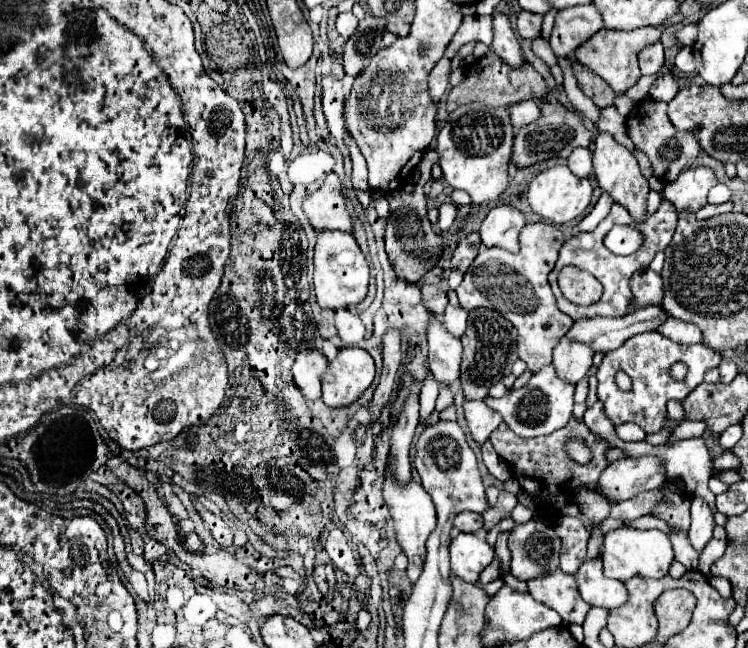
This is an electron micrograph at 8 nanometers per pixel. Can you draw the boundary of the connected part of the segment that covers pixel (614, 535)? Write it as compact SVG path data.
M621 525L619 529L605 533L601 547L601 561L603 561L603 573L609 579L627 581L635 575L643 579L661 579L669 571L669 565L673 561L673 549L669 537L663 531L635 529L631 525Z

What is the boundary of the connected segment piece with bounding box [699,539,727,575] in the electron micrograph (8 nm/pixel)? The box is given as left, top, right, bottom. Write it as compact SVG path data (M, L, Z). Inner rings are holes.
M713 539L701 553L701 559L699 559L699 571L709 575L709 567L715 559L719 559L723 553L725 553L725 547L727 547L727 541L717 541Z

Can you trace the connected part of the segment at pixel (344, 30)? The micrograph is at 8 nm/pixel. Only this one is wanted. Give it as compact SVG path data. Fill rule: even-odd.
M339 13L337 21L335 21L335 27L343 37L349 37L357 27L357 17L353 13Z

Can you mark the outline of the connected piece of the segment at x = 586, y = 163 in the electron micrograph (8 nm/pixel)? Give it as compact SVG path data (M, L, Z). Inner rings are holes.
M581 147L581 149L575 149L569 159L569 169L577 175L577 177L589 177L591 173L591 151L587 147Z

